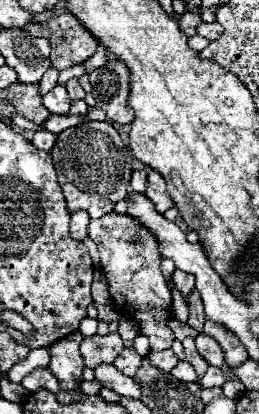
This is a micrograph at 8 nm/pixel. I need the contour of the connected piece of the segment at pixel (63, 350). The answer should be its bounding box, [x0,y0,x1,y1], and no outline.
[47,331,83,391]

